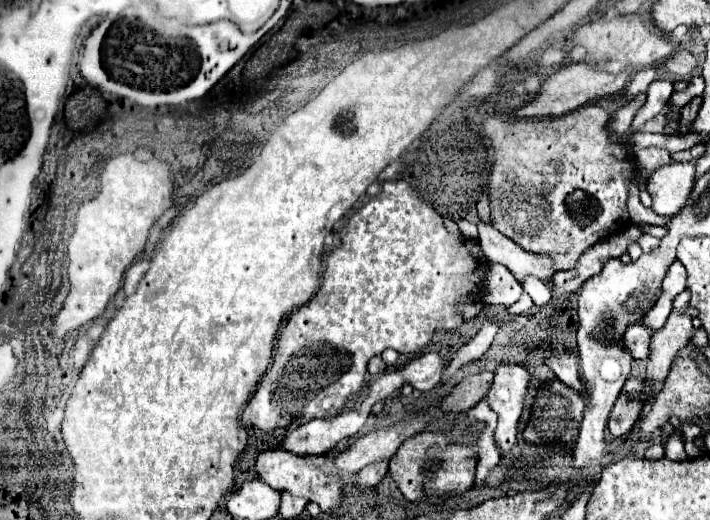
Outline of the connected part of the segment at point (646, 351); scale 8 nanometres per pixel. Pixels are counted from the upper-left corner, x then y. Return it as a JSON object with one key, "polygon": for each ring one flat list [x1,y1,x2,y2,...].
{"polygon":[[632,324,626,334,624,334,624,342,626,348,632,352,634,358,642,358,646,360,650,356,650,340,652,340,654,330,646,324]]}

